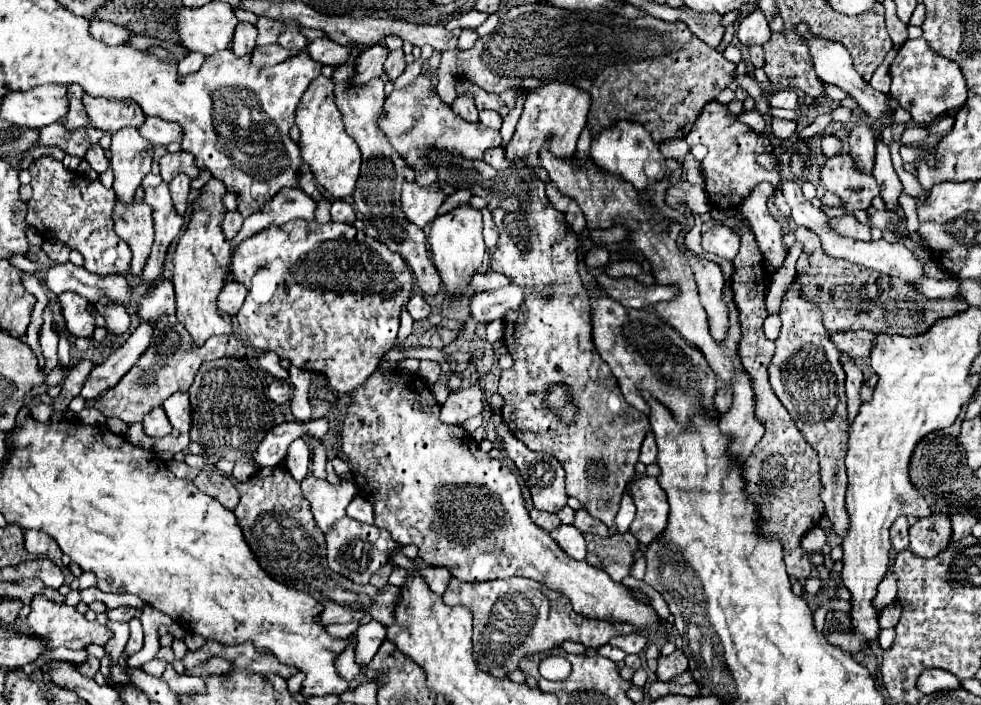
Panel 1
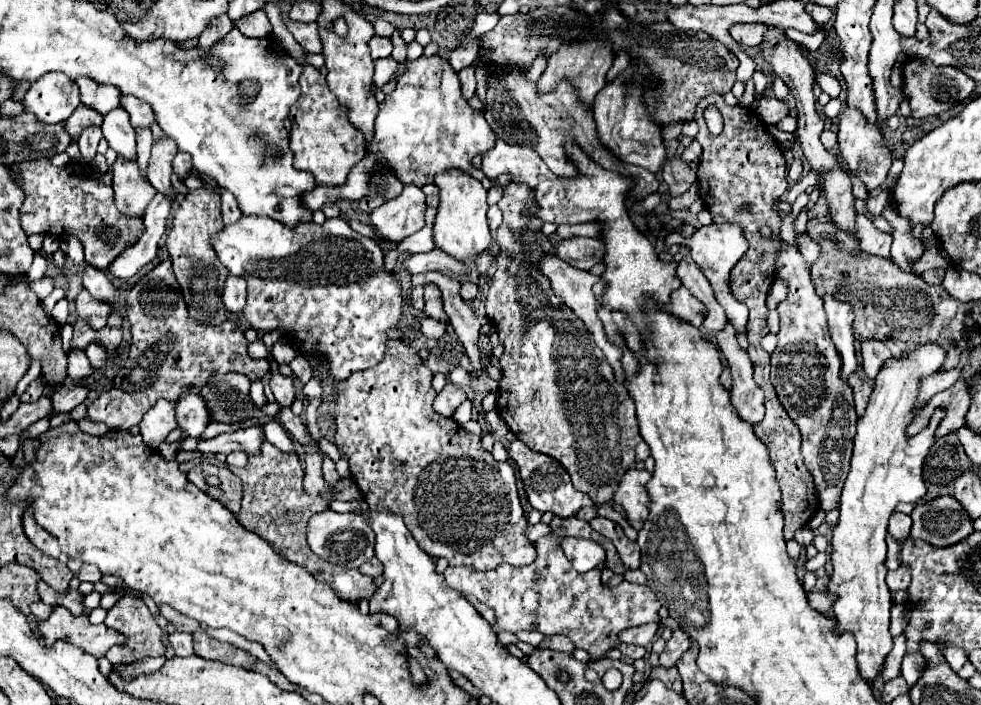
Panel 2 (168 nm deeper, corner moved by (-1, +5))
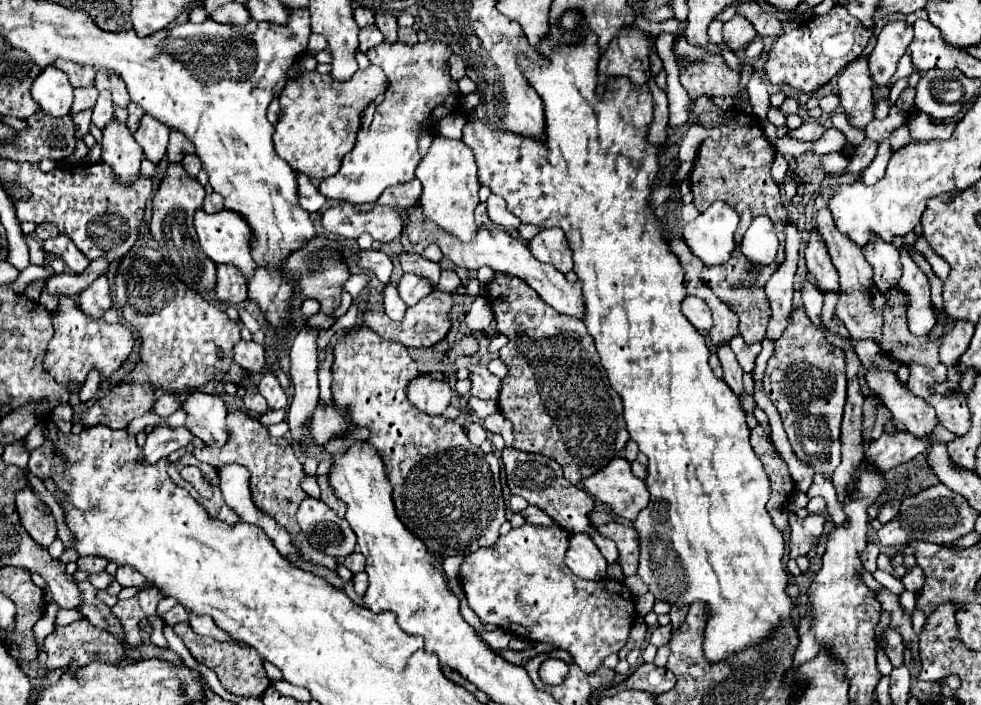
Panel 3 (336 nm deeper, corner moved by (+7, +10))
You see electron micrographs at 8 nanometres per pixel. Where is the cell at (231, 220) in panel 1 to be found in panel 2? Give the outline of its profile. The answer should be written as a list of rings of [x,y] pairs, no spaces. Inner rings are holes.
[[[224,191],[222,193],[222,221],[226,225],[234,223],[238,217],[240,217],[240,209],[238,209],[238,203],[234,199],[234,195],[230,195],[230,191]]]

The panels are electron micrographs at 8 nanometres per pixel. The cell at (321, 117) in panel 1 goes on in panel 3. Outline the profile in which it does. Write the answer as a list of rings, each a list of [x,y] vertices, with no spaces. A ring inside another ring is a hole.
[[[380,66],[358,70],[350,82],[334,82],[328,74],[318,72],[306,72],[290,78],[278,98],[282,108],[274,132],[278,156],[284,158],[296,172],[306,174],[312,180],[334,176],[342,158],[354,148],[364,106],[382,94],[386,86],[388,78]]]

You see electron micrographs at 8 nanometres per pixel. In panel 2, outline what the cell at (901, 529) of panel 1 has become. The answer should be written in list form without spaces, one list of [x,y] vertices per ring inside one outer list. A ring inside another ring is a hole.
[[[894,513],[888,521],[888,531],[896,541],[902,541],[910,535],[910,527],[912,527],[912,519],[910,515],[904,513]]]

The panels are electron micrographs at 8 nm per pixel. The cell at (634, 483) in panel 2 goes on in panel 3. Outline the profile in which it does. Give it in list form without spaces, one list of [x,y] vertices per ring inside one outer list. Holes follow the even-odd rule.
[[[614,458],[606,470],[600,470],[594,478],[582,482],[582,486],[590,496],[608,504],[614,516],[628,522],[632,522],[638,510],[650,500],[644,480],[632,474],[630,462],[624,458]]]

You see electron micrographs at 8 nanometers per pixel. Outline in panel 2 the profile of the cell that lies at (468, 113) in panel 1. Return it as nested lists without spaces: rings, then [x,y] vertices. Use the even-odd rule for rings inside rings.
[[[474,65],[464,67],[460,73],[460,81],[462,81],[462,95],[464,99],[470,99],[476,93],[476,77],[474,77]]]

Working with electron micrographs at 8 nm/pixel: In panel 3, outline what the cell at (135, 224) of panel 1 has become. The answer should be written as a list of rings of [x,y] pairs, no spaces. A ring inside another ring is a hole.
[[[118,120],[110,122],[102,134],[102,160],[114,170],[120,184],[132,186],[140,178],[140,162],[144,160],[142,148],[130,134],[128,126]]]

